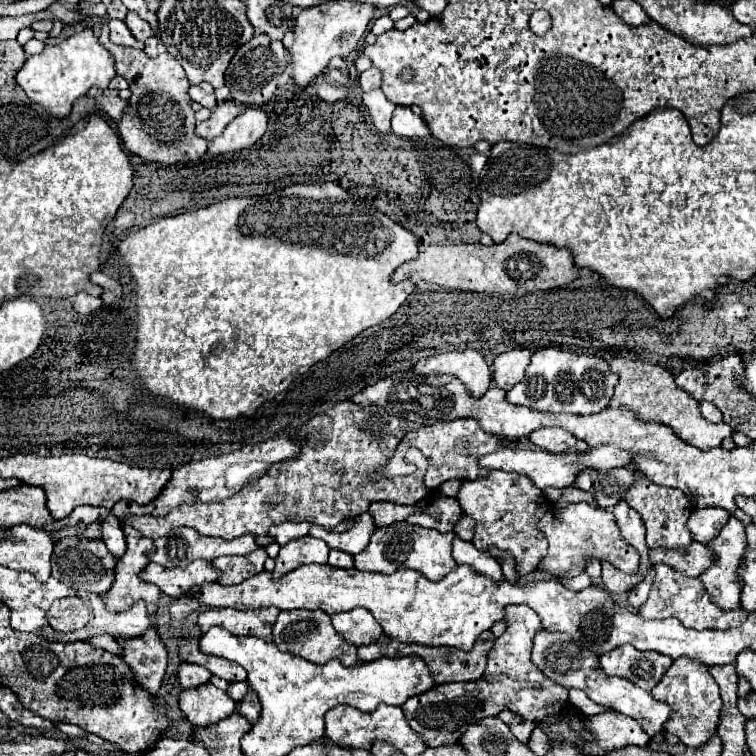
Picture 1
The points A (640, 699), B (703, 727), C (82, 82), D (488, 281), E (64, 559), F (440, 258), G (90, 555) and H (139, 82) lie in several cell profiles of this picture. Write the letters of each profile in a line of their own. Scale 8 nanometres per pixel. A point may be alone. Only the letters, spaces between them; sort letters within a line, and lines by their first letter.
A
B
C
D F
E G
H

